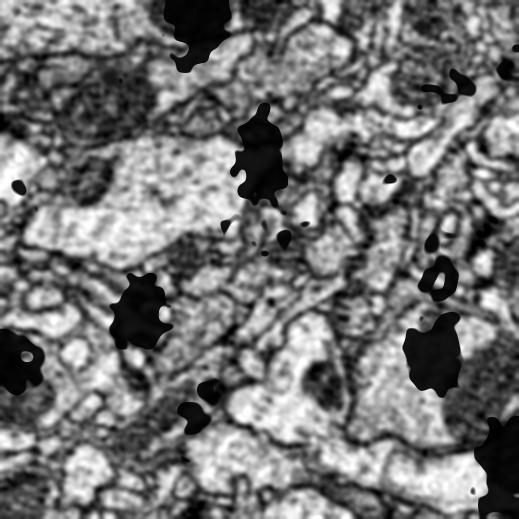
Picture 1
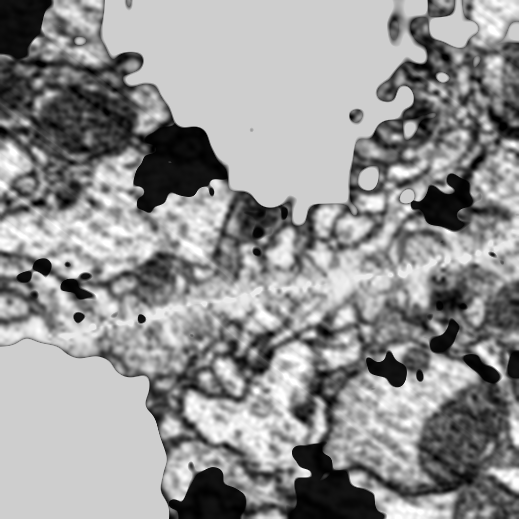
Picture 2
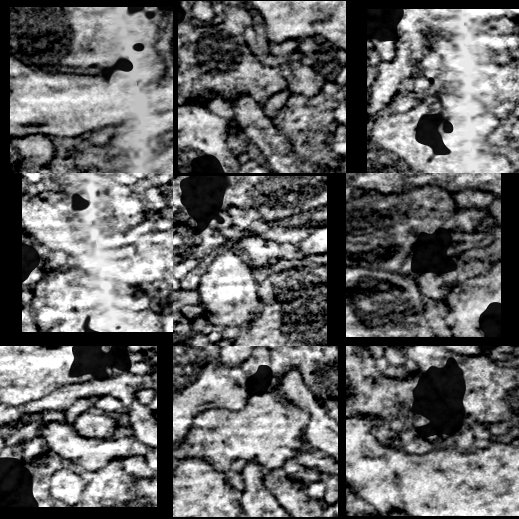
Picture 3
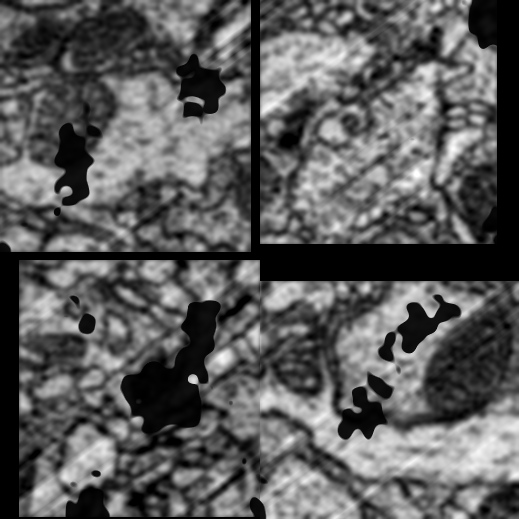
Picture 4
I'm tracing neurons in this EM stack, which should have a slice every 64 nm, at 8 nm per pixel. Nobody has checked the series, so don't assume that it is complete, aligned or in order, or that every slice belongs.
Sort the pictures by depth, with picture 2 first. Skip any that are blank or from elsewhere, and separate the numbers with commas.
2, 1, 3, 4

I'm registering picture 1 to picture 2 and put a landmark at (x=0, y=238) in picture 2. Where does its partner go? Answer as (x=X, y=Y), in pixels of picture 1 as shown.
(x=26, y=232)

